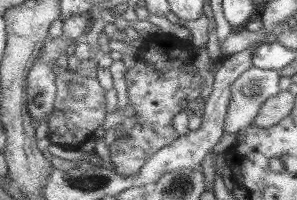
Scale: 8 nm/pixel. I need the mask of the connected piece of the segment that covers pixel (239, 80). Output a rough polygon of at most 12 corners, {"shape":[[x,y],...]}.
{"shape":[[251,66],[230,84],[224,132],[236,136],[280,92],[279,71]]}

